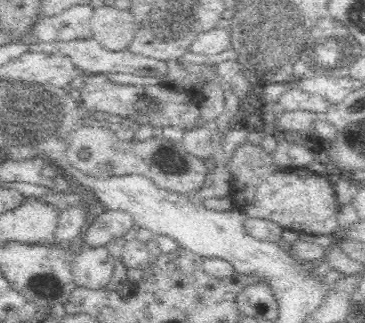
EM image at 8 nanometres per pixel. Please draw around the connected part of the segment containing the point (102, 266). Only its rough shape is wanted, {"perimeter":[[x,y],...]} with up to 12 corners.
{"perimeter":[[108,246],[82,248],[72,259],[77,287],[111,287]]}

